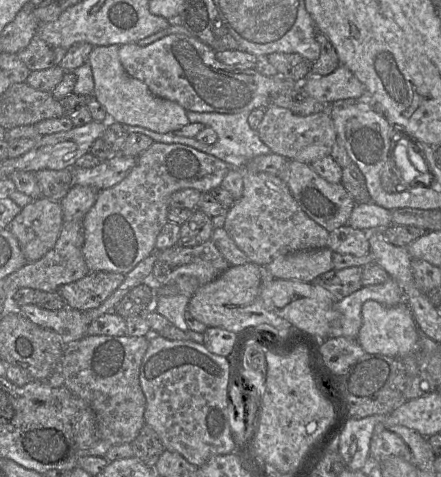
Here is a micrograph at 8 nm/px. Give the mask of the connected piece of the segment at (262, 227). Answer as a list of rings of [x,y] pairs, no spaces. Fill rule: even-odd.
[[[243,172],[242,196],[238,200],[236,200],[233,205],[225,212],[225,222],[223,227],[225,228],[229,236],[233,239],[237,247],[247,255],[249,262],[252,262],[258,266],[266,266],[277,257],[284,254],[327,247],[329,238],[329,231],[317,224],[302,211],[302,209],[293,198],[292,194],[290,193],[287,184],[279,176],[266,172]]]

